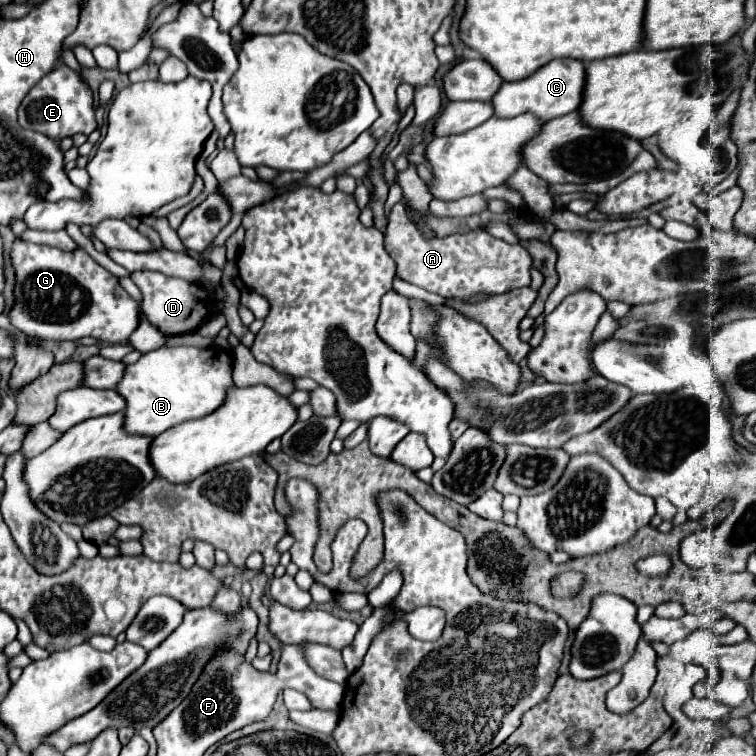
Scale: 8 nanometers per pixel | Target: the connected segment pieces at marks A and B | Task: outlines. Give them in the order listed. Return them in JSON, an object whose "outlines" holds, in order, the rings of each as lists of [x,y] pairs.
{"outlines":[[[[397,202],[391,208],[389,224],[387,224],[387,232],[385,232],[385,250],[397,262],[397,276],[401,276],[403,280],[407,280],[411,284],[425,288],[427,292],[439,294],[443,298],[463,298],[465,300],[465,298],[471,298],[477,294],[505,294],[509,290],[523,288],[523,286],[531,284],[533,258],[521,244],[509,244],[509,242],[493,238],[491,234],[481,232],[481,230],[471,230],[467,234],[451,234],[445,238],[437,238],[437,236],[427,238],[407,218],[405,206],[401,202]]],[[[163,346],[143,354],[139,362],[127,368],[121,384],[117,384],[117,390],[129,400],[129,408],[123,412],[125,430],[129,434],[159,436],[175,424],[215,412],[225,402],[227,390],[235,386],[231,372],[233,356],[219,346]]]]}

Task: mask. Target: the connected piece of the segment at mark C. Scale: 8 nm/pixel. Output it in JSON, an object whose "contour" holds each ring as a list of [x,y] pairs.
{"contour":[[[559,58],[551,60],[551,64],[545,64],[533,76],[521,82],[503,82],[501,90],[497,92],[497,96],[493,96],[491,102],[495,106],[495,116],[499,118],[513,118],[531,112],[543,122],[547,122],[569,112],[575,112],[583,100],[583,88],[585,88],[585,62],[575,58]]]}

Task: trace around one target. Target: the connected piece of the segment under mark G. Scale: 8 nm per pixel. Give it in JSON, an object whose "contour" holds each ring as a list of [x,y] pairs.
{"contour":[[[15,240],[11,246],[11,264],[15,272],[15,302],[7,316],[23,334],[43,340],[95,336],[101,342],[119,344],[127,342],[137,328],[137,302],[121,288],[119,280],[99,266],[83,248],[65,252],[53,246]]]}

